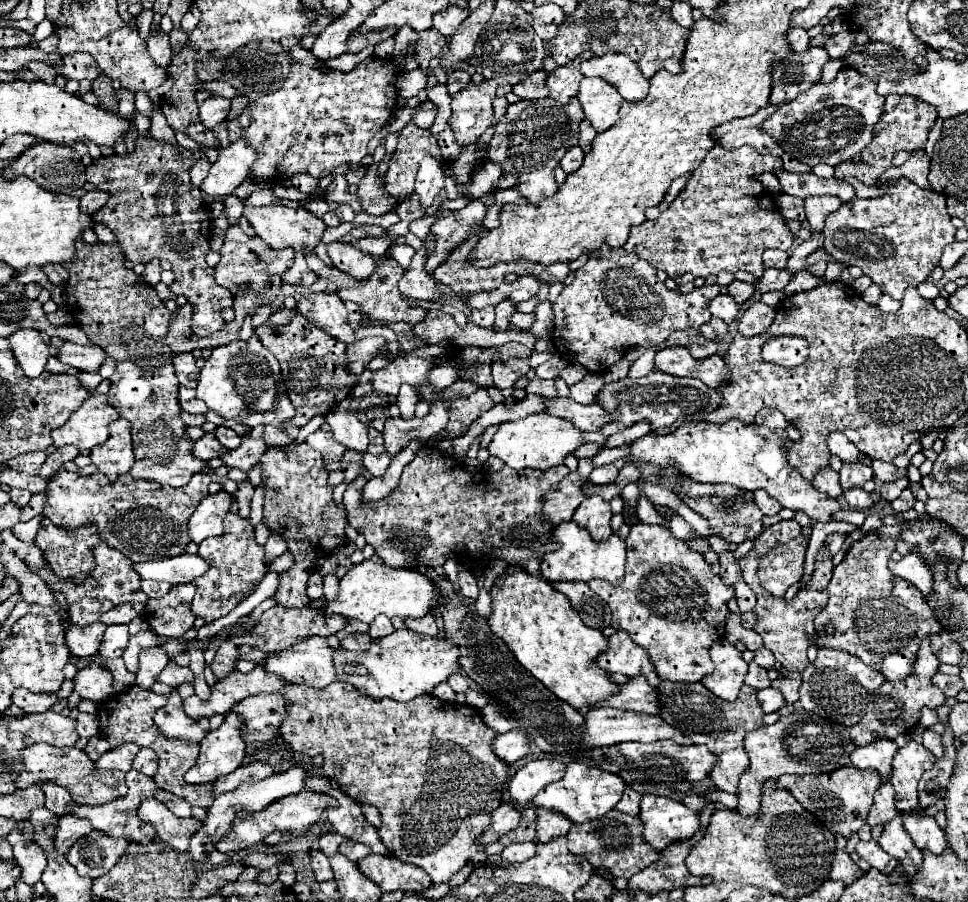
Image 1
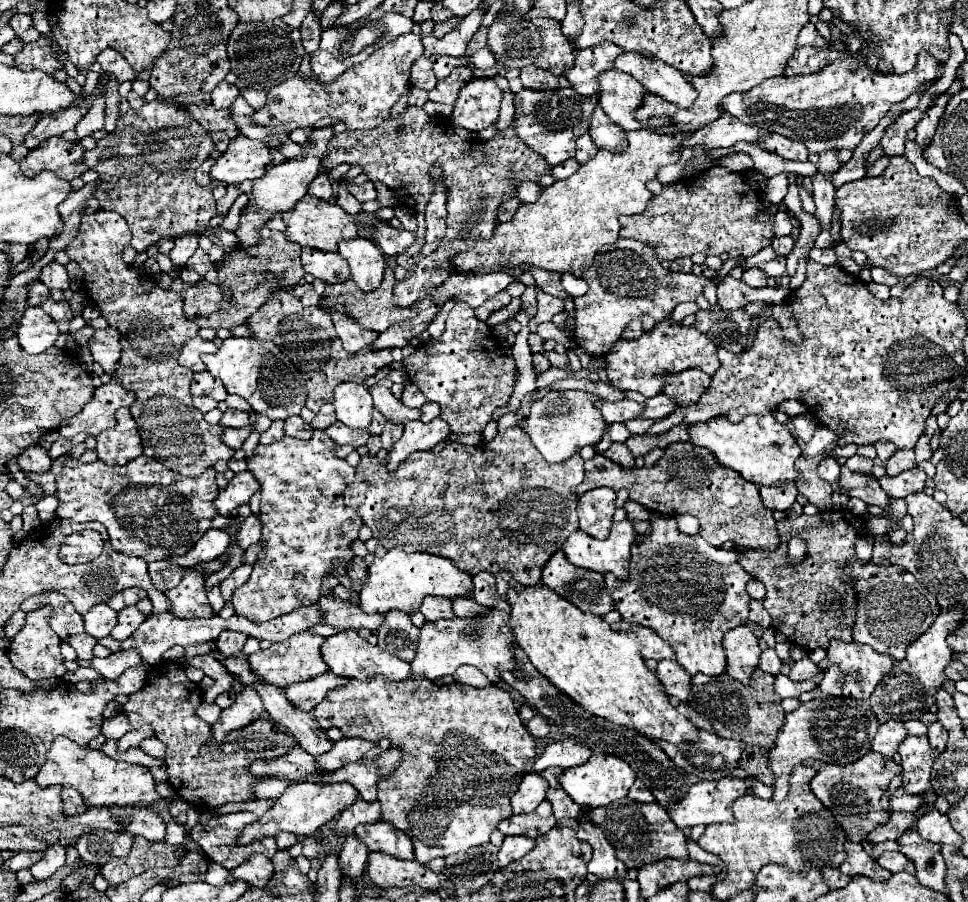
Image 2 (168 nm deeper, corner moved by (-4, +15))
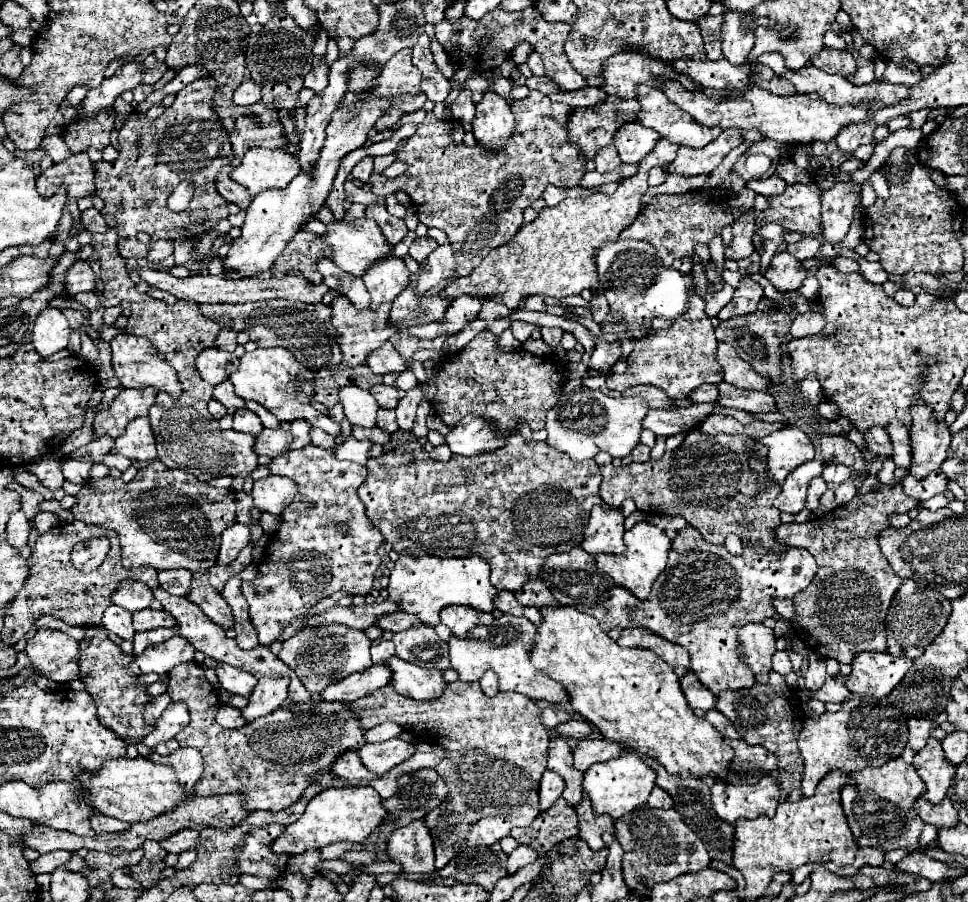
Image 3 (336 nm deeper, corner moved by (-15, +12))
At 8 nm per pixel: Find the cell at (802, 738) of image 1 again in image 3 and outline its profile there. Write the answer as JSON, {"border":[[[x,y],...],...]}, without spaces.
{"border":[[[852,695],[844,709],[838,713],[824,713],[818,721],[806,721],[800,737],[798,747],[804,757],[804,779],[802,791],[804,797],[812,797],[820,779],[830,771],[844,771],[854,773],[862,771],[864,767],[878,767],[890,759],[902,755],[908,741],[908,715],[896,709],[888,697],[858,697]]]}

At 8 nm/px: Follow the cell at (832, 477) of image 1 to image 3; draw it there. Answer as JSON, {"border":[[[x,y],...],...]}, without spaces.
{"border":[[[830,463],[824,467],[822,471],[822,479],[826,483],[834,483],[834,485],[840,485],[844,481],[848,481],[852,477],[852,471],[848,471],[848,467],[844,465],[836,465],[836,463]]]}

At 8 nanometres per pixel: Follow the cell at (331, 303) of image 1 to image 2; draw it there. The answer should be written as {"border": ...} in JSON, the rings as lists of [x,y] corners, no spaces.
{"border":[[[319,302],[319,306],[331,316],[333,326],[335,326],[335,330],[337,330],[337,336],[341,338],[343,348],[345,348],[347,352],[351,352],[351,354],[353,354],[353,352],[359,352],[359,350],[363,350],[365,346],[369,346],[369,344],[378,337],[377,332],[363,328],[363,326],[361,326],[353,316],[349,316],[345,310],[327,308],[327,306],[323,306],[321,302]]]}

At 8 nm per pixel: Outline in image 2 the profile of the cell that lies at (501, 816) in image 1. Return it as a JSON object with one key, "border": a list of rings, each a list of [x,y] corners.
{"border":[[[529,772],[523,776],[519,790],[511,796],[511,808],[513,814],[527,814],[533,812],[543,800],[547,792],[547,780],[535,772]]]}

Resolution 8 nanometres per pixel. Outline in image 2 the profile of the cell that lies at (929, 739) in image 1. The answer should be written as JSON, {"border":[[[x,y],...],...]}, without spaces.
{"border":[[[939,722],[929,724],[927,736],[929,736],[929,742],[931,742],[933,748],[937,748],[939,752],[945,750],[945,744],[947,744],[947,732],[945,732],[945,728],[943,728]]]}

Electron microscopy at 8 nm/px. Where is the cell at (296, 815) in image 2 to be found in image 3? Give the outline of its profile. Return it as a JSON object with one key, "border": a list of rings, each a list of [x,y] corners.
{"border":[[[342,787],[342,789],[328,789],[314,799],[310,799],[304,815],[292,823],[292,827],[286,827],[284,835],[272,843],[274,853],[288,853],[298,855],[306,849],[320,849],[330,843],[338,841],[350,841],[350,843],[362,843],[366,837],[372,835],[372,831],[392,819],[392,815],[384,809],[382,797],[372,787]]]}

